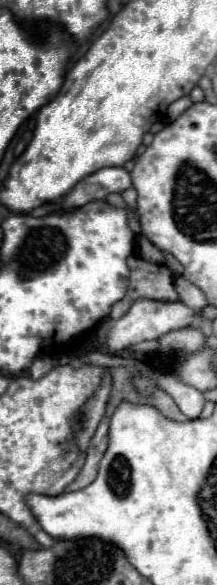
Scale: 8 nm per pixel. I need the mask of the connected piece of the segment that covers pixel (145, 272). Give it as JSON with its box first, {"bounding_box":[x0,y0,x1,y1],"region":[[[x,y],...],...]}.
{"bounding_box":[111,256,179,320],"region":[[[131,256],[127,260],[131,276],[129,276],[129,290],[127,296],[117,302],[111,310],[111,318],[117,320],[125,316],[129,306],[137,298],[153,298],[153,300],[179,300],[175,288],[173,288],[173,272],[165,264],[153,264],[145,262],[137,256]]]}

